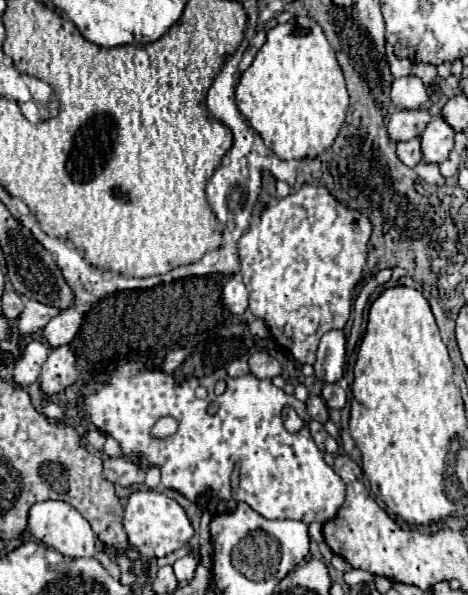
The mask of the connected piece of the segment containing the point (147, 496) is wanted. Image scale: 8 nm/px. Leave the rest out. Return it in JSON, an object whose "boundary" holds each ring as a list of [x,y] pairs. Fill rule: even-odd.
{"boundary":[[[139,489],[131,493],[123,513],[123,527],[129,537],[129,543],[137,547],[137,551],[143,557],[165,557],[185,547],[187,541],[193,537],[193,527],[183,507],[175,499],[167,497],[165,493],[157,493],[151,489]]]}

